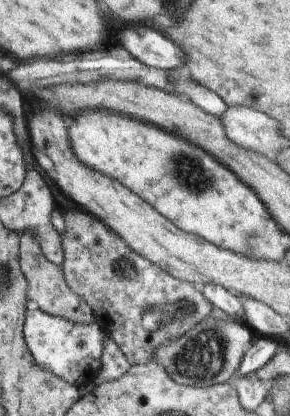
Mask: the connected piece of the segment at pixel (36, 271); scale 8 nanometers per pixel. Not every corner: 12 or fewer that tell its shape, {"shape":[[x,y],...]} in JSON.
{"shape":[[19,236],[27,300],[78,325],[95,322],[90,306],[68,289],[61,266]]}

